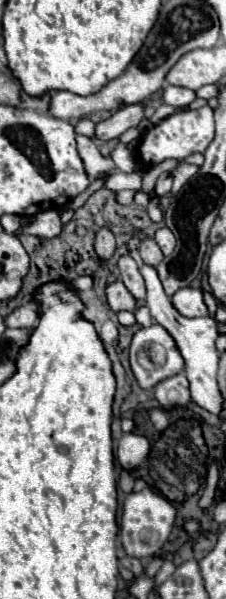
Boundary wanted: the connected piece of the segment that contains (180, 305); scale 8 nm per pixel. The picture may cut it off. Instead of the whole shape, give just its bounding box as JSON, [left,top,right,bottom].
[172,289,208,317]

